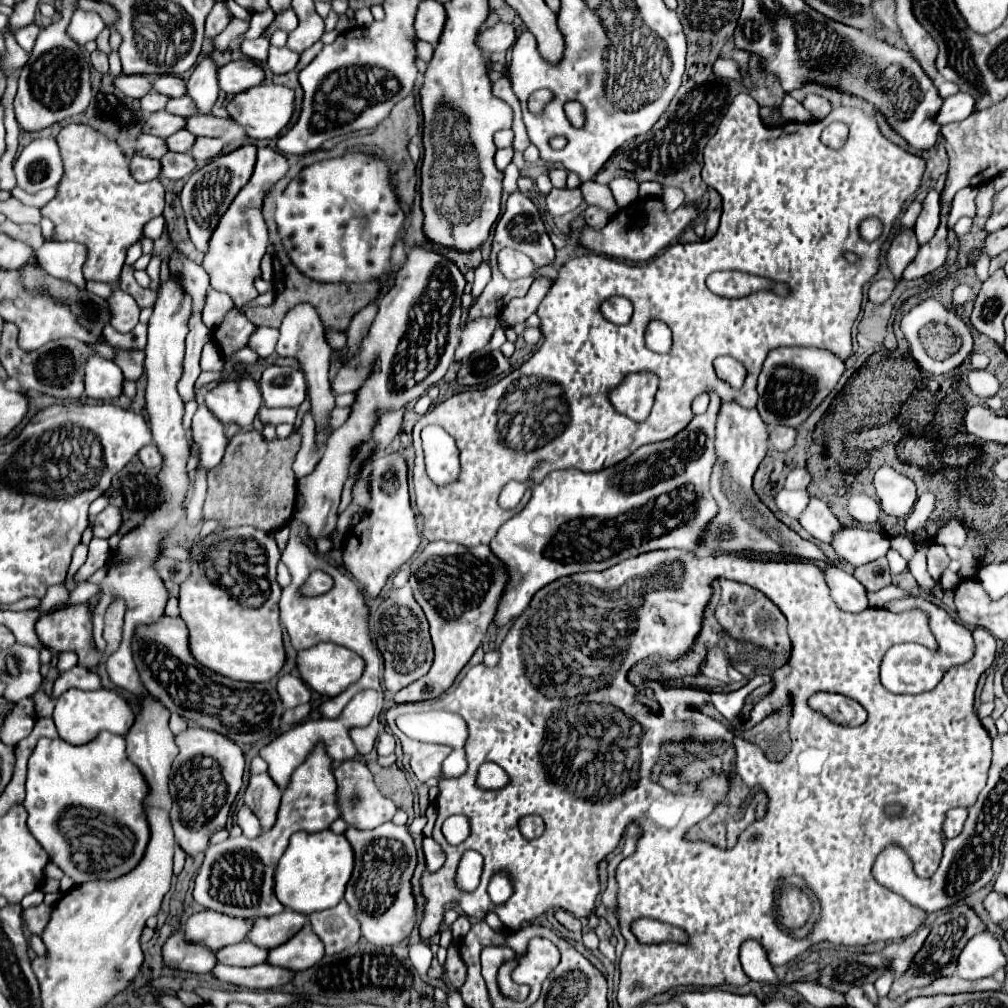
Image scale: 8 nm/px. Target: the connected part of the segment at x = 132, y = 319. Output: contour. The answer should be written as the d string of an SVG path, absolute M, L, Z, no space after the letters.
M115 291L109 297L111 303L111 327L119 333L129 333L139 323L139 307L135 299L123 291Z

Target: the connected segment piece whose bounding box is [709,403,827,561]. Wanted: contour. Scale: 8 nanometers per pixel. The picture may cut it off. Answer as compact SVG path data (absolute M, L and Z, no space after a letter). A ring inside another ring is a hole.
M721 403L717 413L717 461L711 475L711 495L719 505L719 515L711 527L711 547L717 551L759 551L759 553L785 553L799 559L827 561L817 545L801 539L795 531L783 525L755 495L751 481L767 453L767 427L757 409L745 409L739 403Z

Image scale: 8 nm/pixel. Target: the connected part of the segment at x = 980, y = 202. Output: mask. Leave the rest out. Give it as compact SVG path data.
M993 181L979 187L977 199L975 199L975 203L977 203L977 217L987 219L987 215L989 215L989 211L991 211L991 199L993 199L993 195L995 195Z

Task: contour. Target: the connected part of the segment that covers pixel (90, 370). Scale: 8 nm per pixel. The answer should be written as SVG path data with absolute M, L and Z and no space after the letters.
M91 355L85 361L85 395L91 399L113 399L121 395L123 373L113 361Z

